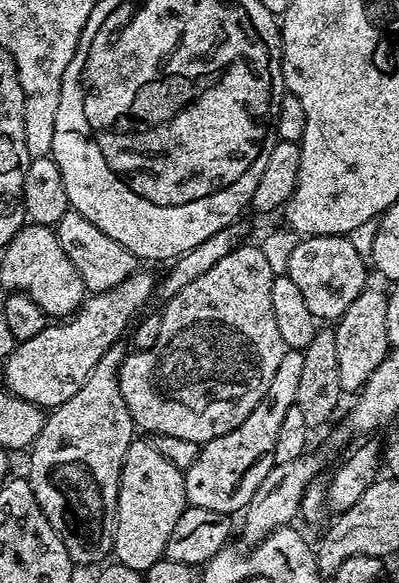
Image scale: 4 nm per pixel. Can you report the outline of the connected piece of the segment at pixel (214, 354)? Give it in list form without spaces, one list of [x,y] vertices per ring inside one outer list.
[[[242,245],[168,299],[165,311],[160,312],[159,341],[151,349],[126,354],[117,371],[123,401],[127,401],[127,409],[140,430],[142,427],[153,435],[183,437],[183,441],[204,445],[247,421],[251,409],[263,401],[263,393],[267,393],[287,350],[275,325],[275,313],[271,313],[273,277],[260,246]]]

